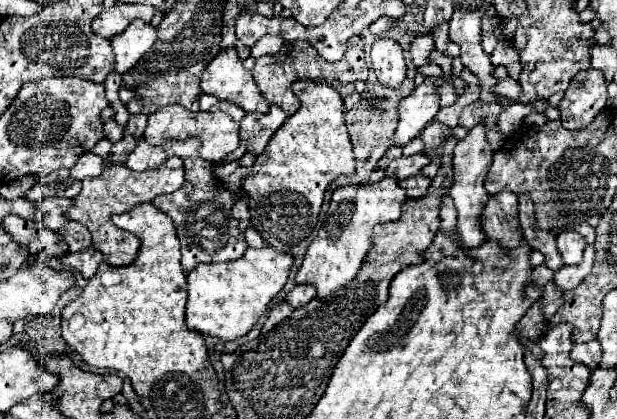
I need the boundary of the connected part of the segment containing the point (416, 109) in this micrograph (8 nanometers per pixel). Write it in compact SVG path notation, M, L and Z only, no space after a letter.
M420 84L410 96L398 102L398 128L392 136L392 146L406 146L422 128L438 114L438 90L434 84Z

